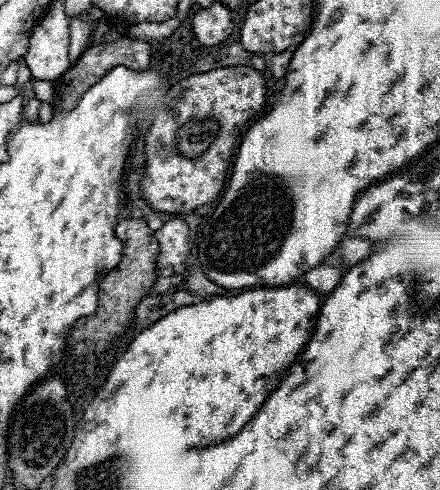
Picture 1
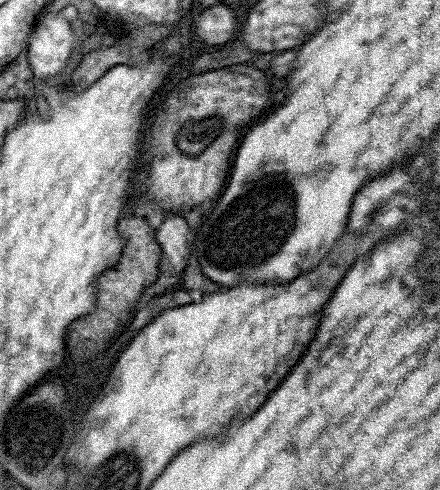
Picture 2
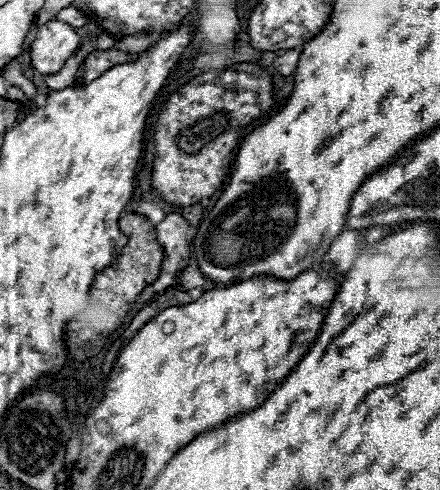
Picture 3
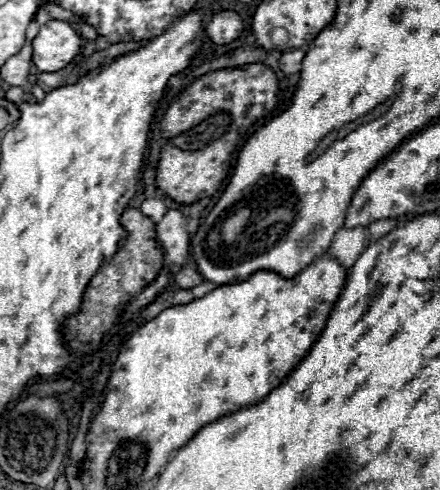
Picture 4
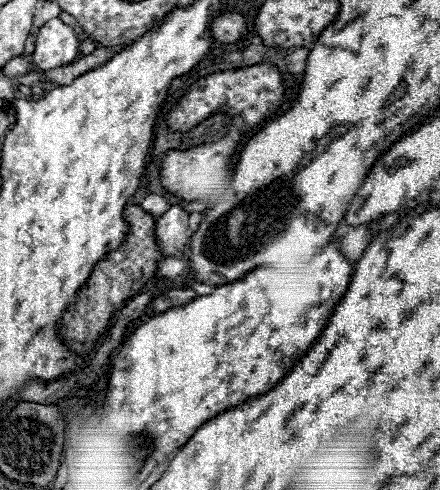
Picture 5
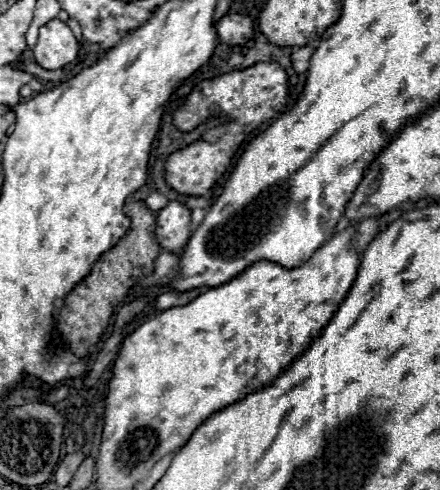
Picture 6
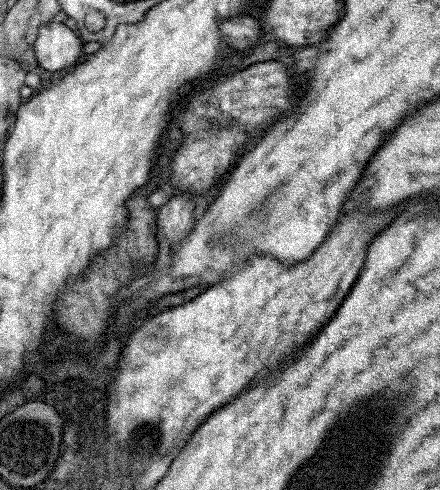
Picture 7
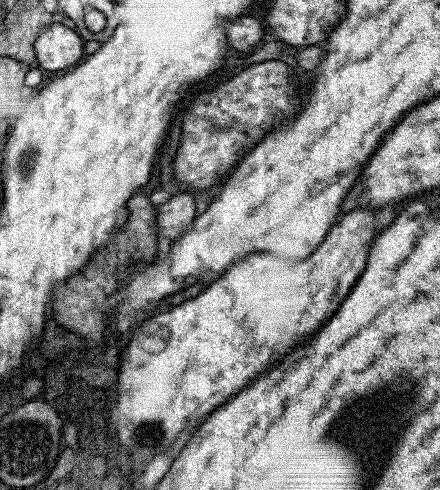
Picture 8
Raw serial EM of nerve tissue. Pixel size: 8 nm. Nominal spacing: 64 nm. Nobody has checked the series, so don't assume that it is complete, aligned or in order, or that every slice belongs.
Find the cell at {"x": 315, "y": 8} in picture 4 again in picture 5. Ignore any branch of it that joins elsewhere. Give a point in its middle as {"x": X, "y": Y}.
{"x": 303, "y": 8}

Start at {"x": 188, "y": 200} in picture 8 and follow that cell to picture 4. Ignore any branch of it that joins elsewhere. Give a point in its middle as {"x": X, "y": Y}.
{"x": 173, "y": 232}

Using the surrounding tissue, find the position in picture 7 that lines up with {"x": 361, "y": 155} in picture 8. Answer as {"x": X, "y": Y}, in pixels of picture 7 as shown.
{"x": 361, "y": 155}

